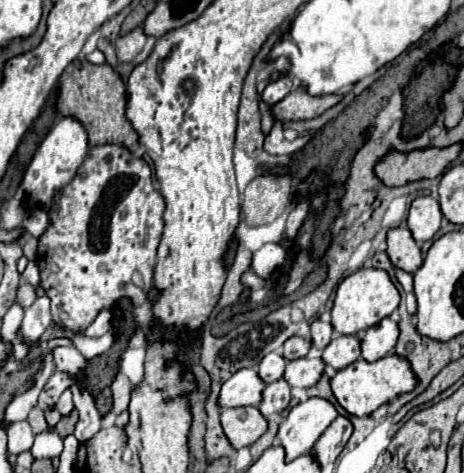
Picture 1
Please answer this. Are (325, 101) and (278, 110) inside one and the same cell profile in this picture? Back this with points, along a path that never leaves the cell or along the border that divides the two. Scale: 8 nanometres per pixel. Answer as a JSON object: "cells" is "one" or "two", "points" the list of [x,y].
{"cells":"one","points":[[302,107]]}

